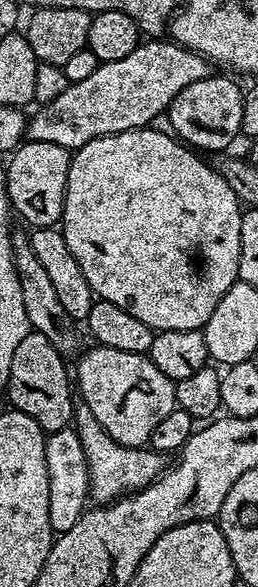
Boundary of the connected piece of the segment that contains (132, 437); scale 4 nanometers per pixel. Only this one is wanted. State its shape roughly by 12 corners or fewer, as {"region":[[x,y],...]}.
{"region":[[95,344],[76,389],[116,443],[149,446],[176,408],[147,354]]}

